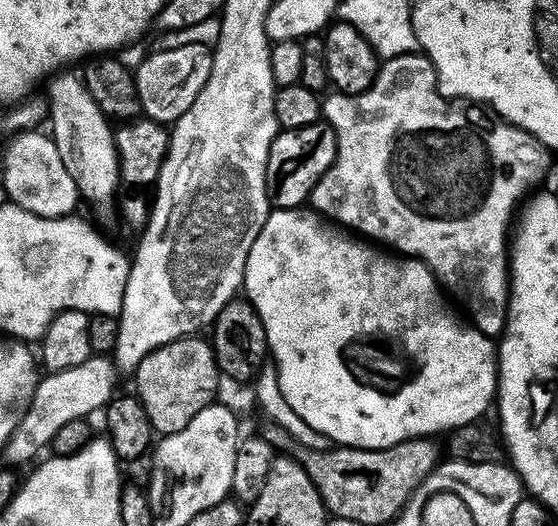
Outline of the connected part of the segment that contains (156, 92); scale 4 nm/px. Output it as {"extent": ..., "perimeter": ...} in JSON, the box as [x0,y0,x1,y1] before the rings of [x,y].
{"extent":[133,43,213,123],"perimeter":[[[188,43],[185,47],[163,50],[156,48],[139,66],[133,69],[136,95],[142,112],[152,121],[174,123],[201,95],[213,67],[212,46]]]}

